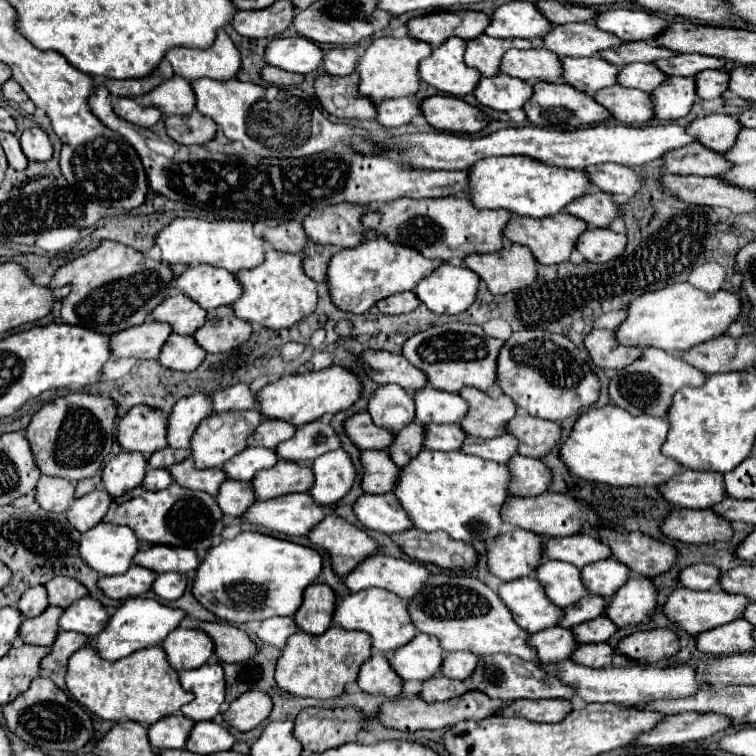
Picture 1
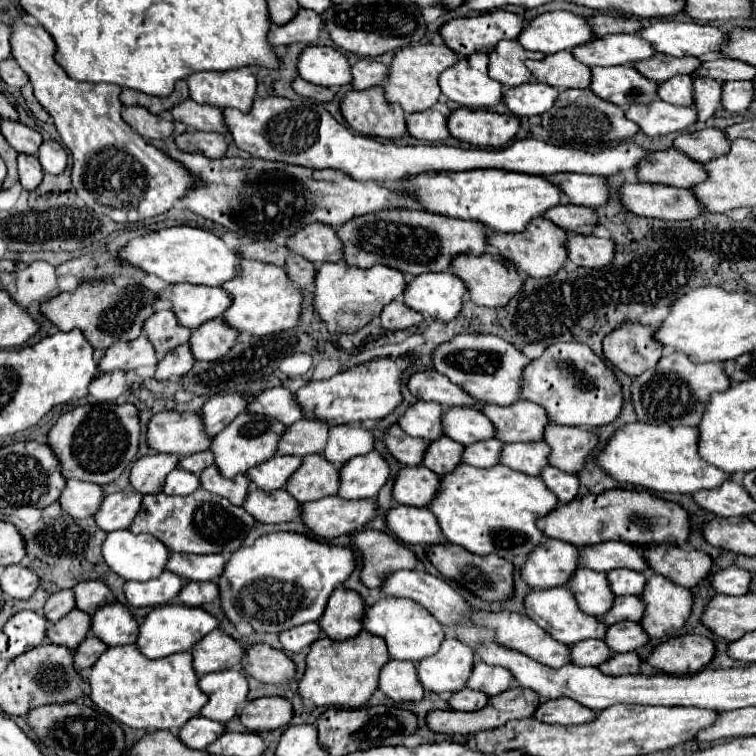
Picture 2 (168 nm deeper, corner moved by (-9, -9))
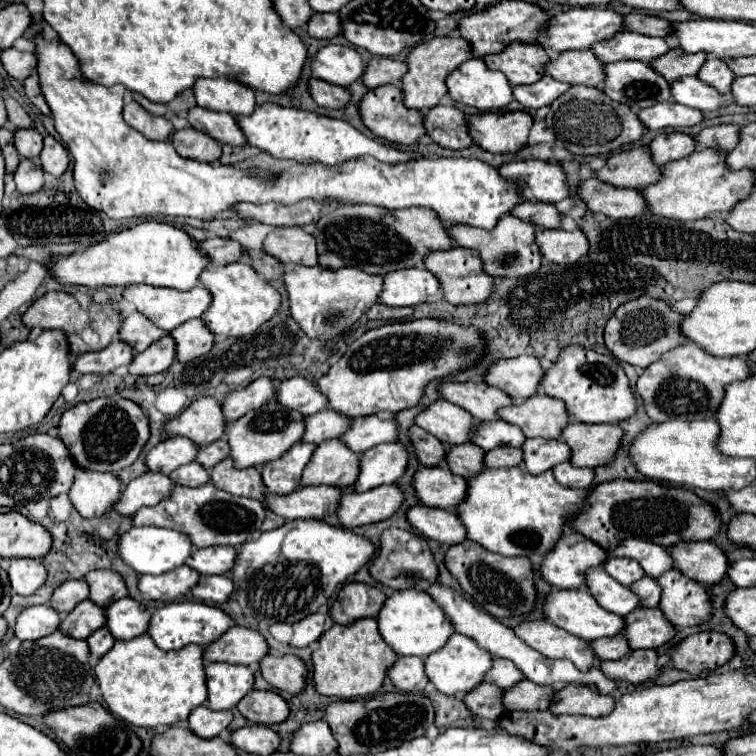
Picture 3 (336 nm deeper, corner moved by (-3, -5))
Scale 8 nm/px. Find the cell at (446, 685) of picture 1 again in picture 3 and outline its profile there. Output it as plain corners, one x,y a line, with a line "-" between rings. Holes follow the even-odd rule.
480,683
476,689
472,689
472,693
466,693
464,703
472,711
472,715
498,721
504,715
500,699
502,699
502,689
490,683

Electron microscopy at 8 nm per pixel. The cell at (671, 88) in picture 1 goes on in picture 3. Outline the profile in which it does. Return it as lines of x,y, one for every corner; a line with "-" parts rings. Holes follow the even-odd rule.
708,59
696,77
700,77
700,81
704,81
706,85
712,85
714,89
720,89
722,93
730,93
730,85
734,81
732,71
722,59

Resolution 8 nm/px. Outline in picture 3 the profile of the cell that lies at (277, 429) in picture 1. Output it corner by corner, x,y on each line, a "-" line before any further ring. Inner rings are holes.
324,409
324,411
316,413
316,415
308,415
304,419
304,425
306,425
306,429
304,429
302,441
320,445
322,441
340,437
348,429
350,419
340,417
340,413
336,413
332,409

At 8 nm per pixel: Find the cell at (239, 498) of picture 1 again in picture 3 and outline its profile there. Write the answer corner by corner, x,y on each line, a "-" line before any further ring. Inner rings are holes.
352,485
346,489
336,487
302,487
288,495
264,493
264,507
284,519
322,519
336,511
338,497
350,493

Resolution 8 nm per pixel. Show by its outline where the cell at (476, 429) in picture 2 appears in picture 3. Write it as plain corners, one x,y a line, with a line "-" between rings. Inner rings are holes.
502,419
480,421
476,425
476,429
472,429
472,443
482,447
484,451
500,447
500,445
520,447
524,443
524,439
526,439
524,433
516,425
510,425

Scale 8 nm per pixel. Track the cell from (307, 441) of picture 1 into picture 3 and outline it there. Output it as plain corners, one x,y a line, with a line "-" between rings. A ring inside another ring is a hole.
382,415
352,419
352,425
340,437
340,441
344,441
344,445
350,445
354,453
364,453
374,445
388,443
394,439
396,439
396,421
392,417

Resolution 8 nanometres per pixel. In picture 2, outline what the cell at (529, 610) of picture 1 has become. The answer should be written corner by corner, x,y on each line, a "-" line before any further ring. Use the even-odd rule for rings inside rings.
558,587
558,589
544,589
544,591
532,591
526,601
526,615
536,621
542,629
548,629
548,633
556,639
556,641
562,641
566,645
574,645
578,641
584,641
584,639
602,639
606,635
606,629
608,625
594,617
594,615
588,615
584,613
580,607
578,607
578,601
574,597
574,593
568,589
568,587

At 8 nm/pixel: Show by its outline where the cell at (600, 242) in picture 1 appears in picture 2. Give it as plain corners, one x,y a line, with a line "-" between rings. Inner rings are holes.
568,233
564,247
566,247
568,259
574,265
590,267
590,269
608,265
610,257
614,253
614,243
610,239
600,239
600,237
592,237
592,235

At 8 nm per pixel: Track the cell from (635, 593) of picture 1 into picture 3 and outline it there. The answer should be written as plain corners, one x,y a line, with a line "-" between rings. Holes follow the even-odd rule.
676,569
660,575
656,583
662,589
658,607
674,627
700,625
710,617
712,605
704,585
684,577

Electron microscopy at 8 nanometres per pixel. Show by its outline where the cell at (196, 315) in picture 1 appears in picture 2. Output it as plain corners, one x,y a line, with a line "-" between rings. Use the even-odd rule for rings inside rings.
158,311
158,313
154,313
154,315
150,315
146,319
144,333
146,333
148,341
154,345
156,357
162,359
176,345
188,343
192,331
186,329
186,327
180,327
178,321
176,321
176,317
174,317
174,313
170,313
170,311

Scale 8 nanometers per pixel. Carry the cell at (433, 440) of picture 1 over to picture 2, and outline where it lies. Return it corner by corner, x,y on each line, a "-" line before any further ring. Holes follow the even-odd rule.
490,439
490,441
480,441
478,445
468,445
462,461
474,467
494,467
500,463
500,453
502,453
504,443
500,439

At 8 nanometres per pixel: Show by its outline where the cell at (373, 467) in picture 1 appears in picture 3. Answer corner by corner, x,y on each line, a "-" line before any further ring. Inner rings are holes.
422,467
412,477
416,497
426,507
440,507
454,511
464,499
466,481
464,477
452,475
446,467

